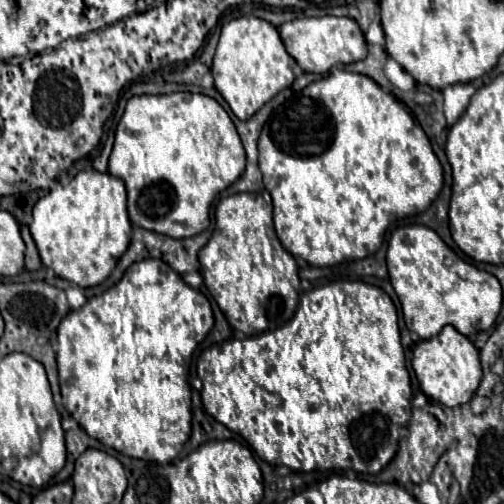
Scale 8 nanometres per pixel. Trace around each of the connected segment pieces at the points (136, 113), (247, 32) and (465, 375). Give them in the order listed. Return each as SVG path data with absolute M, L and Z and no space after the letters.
M195 93L131 97L117 125L115 143L109 157L109 173L125 181L131 223L173 239L193 237L207 229L207 213L213 199L227 189L243 173L243 169L245 149L237 137L233 121L215 99Z
M239 17L225 23L221 29L211 73L215 79L215 89L227 101L231 111L241 121L247 121L269 99L273 99L279 91L287 89L293 83L293 65L295 61L285 51L277 27L263 19Z
M445 327L437 337L417 343L411 365L417 375L421 391L431 401L447 405L447 407L469 403L483 377L477 347L465 335L457 333L453 327Z

